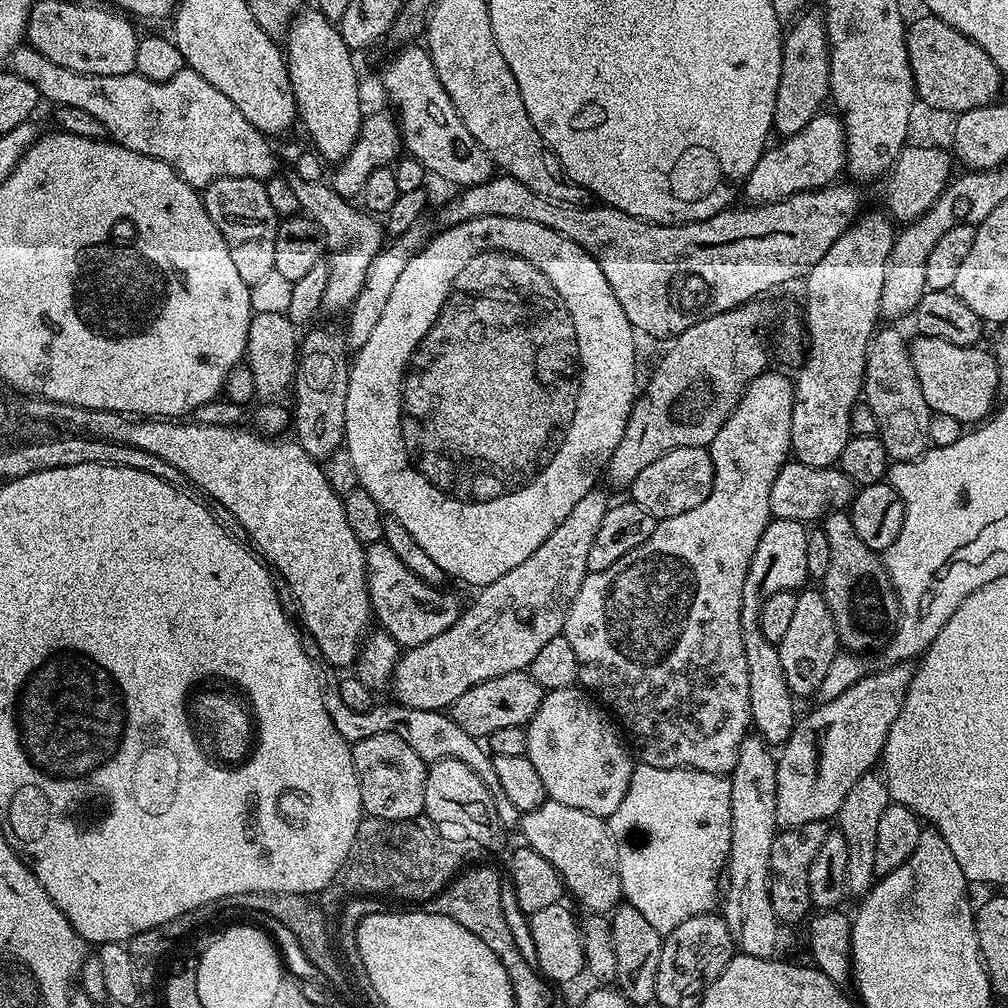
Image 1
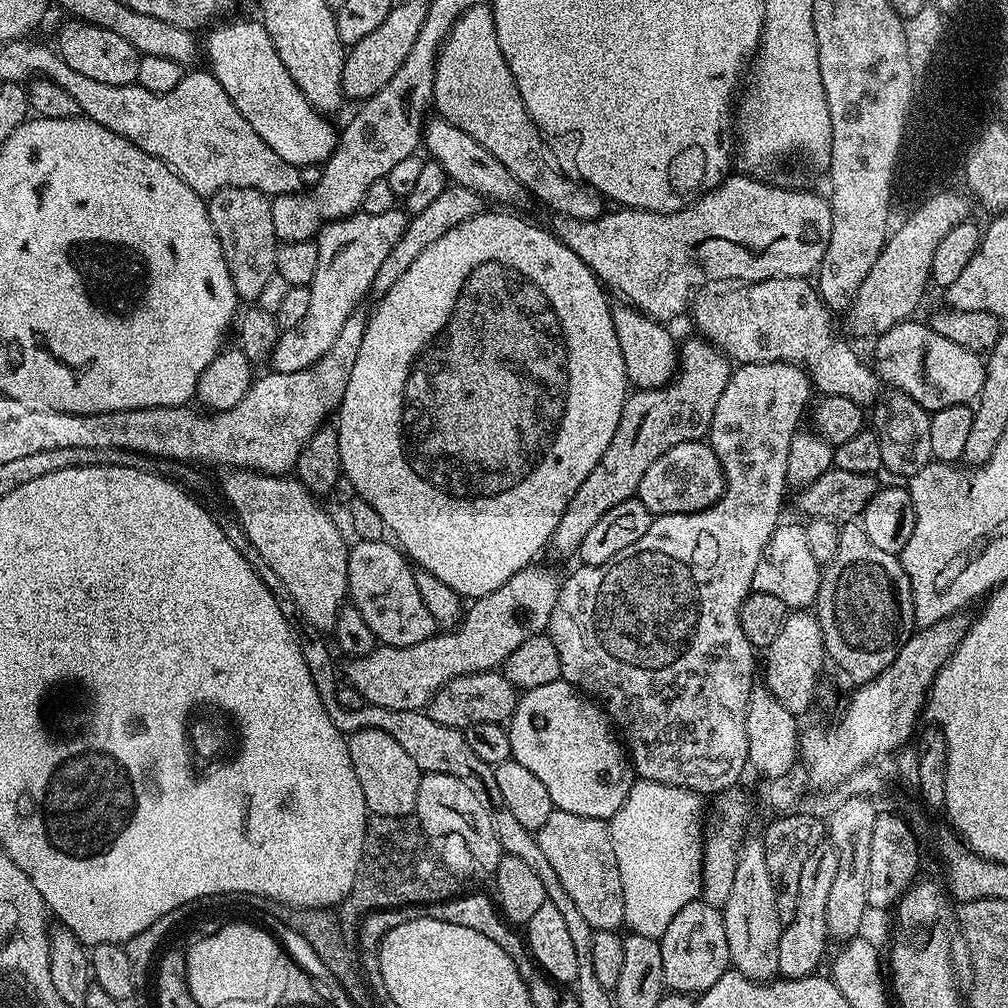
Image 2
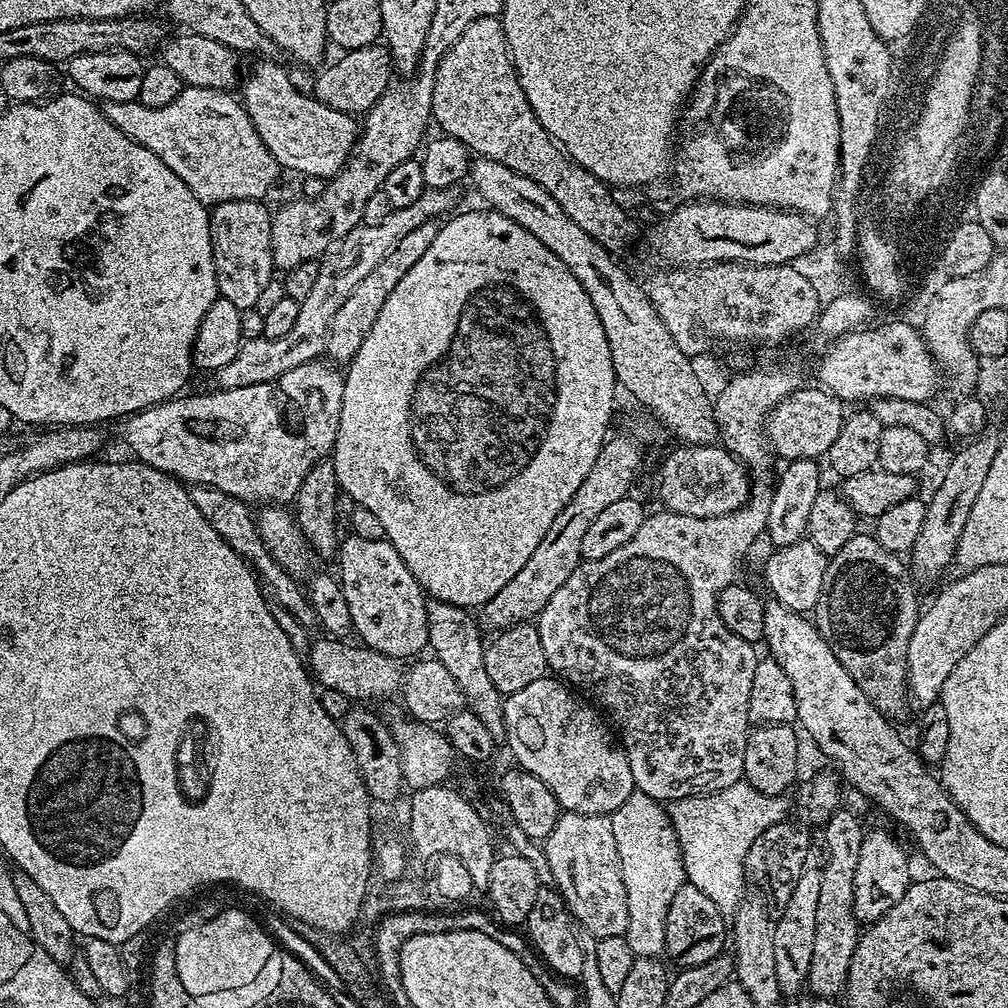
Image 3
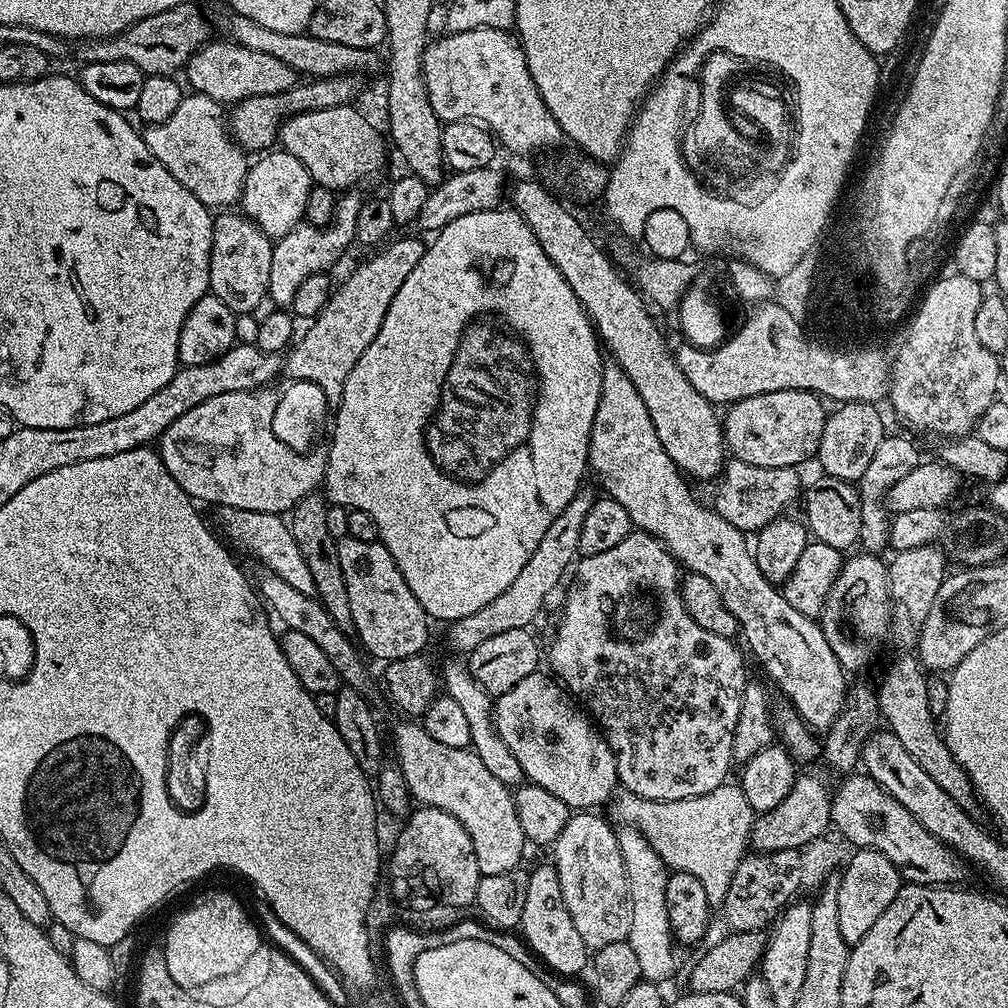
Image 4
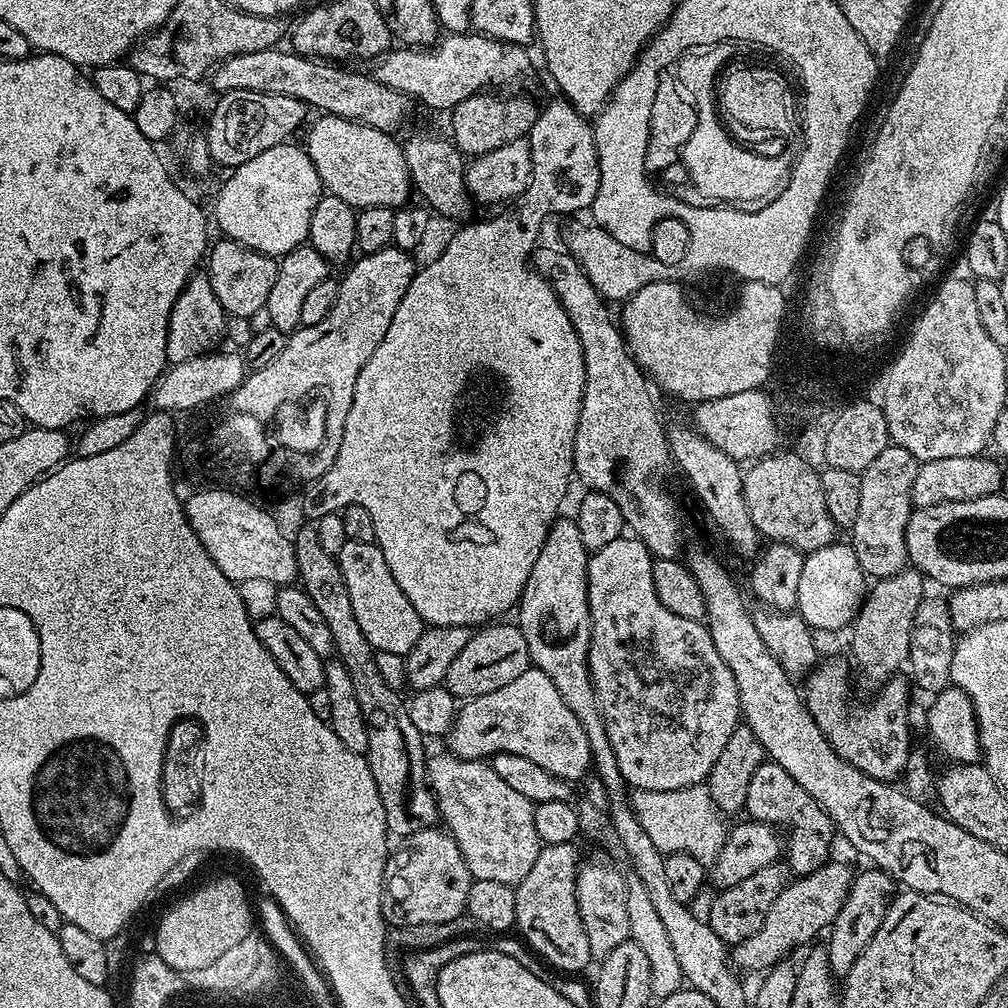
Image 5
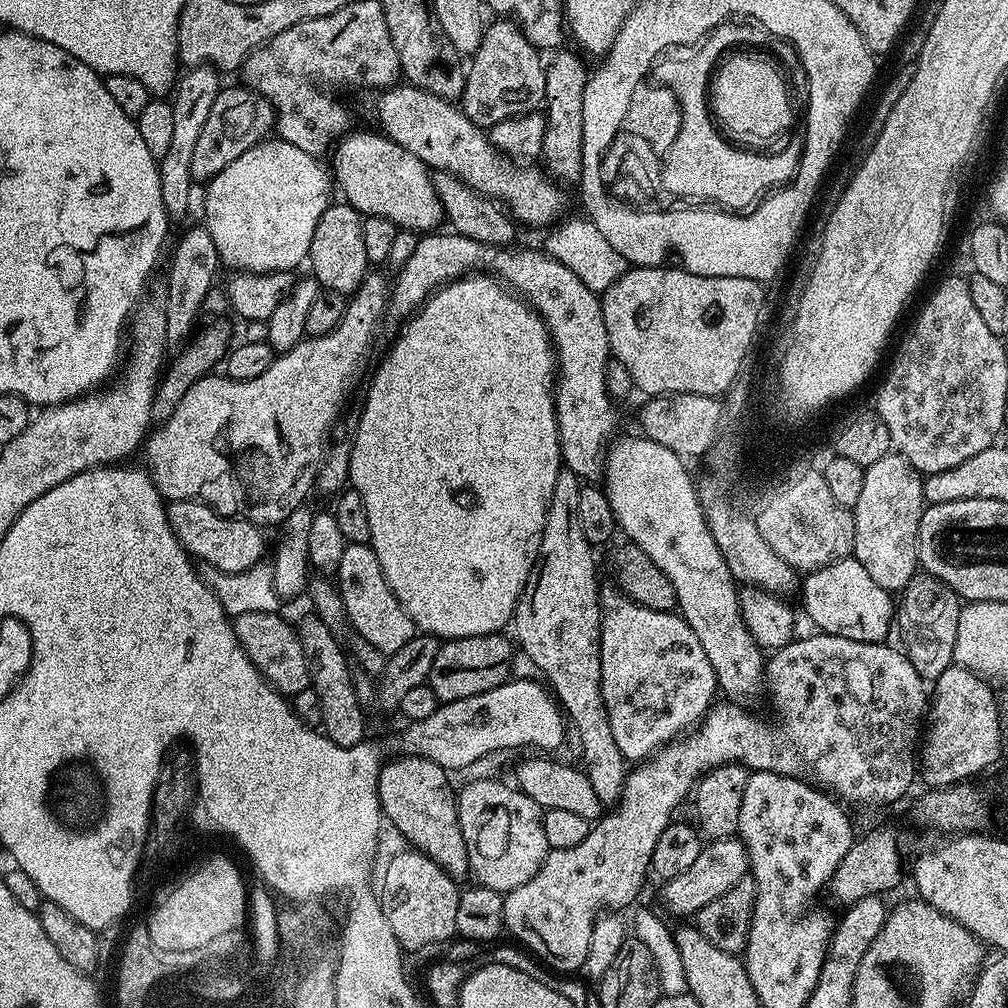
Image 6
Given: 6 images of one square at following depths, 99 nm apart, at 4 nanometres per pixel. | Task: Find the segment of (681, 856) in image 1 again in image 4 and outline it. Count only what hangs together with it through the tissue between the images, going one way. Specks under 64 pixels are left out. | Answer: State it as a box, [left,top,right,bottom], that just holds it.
[616,827,676,982]

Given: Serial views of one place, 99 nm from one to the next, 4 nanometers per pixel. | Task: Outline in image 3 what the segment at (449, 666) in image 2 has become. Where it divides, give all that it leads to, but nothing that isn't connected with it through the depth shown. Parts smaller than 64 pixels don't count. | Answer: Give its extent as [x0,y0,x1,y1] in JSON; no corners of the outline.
[306,638,402,702]

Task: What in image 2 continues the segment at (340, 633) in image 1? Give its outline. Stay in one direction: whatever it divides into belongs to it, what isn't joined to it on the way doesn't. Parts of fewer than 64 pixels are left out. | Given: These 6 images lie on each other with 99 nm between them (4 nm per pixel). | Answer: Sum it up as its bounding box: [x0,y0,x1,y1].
[220,468,349,629]

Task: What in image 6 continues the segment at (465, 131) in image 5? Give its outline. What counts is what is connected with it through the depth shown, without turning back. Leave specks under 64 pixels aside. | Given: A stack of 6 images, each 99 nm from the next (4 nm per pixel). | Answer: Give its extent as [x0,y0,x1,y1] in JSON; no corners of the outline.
[459,18,546,130]

